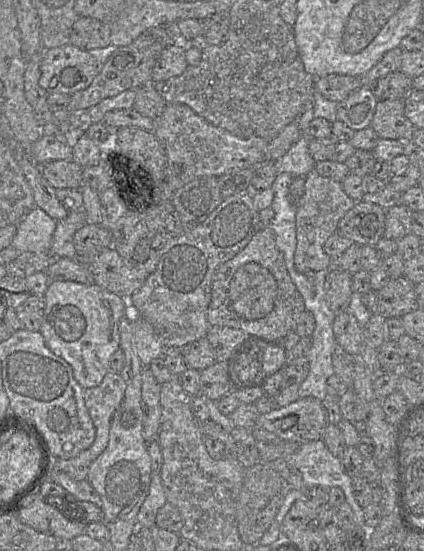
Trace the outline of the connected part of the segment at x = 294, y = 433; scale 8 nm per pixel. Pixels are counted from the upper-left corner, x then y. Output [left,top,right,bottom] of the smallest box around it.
[257,397,328,443]

